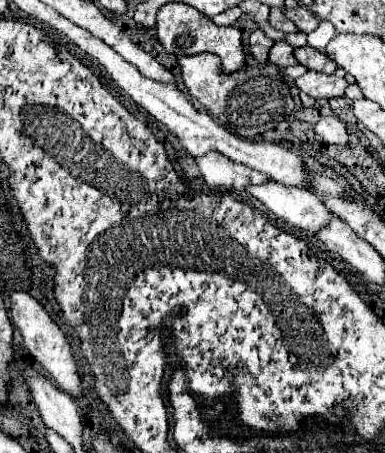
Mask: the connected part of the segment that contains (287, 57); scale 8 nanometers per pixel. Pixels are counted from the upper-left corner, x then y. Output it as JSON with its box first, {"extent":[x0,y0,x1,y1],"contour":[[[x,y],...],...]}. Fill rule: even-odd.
{"extent":[268,42,298,68],"contour":[[[274,42],[272,50],[270,50],[268,62],[274,64],[274,66],[278,66],[278,68],[294,66],[294,64],[298,64],[298,62],[296,62],[296,58],[294,58],[292,52],[294,52],[294,48],[292,48],[290,44],[286,44],[286,42]]]}

